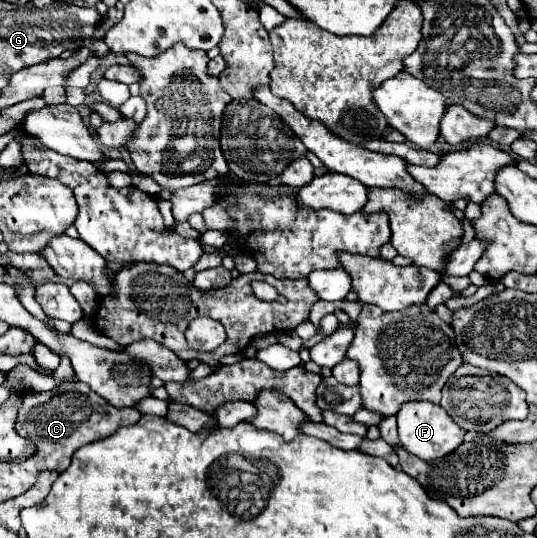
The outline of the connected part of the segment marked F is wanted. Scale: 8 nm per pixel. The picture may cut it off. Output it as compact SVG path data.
M431 402L403 404L397 412L397 424L399 424L401 446L423 460L435 460L453 452L463 442L463 434L465 434L439 404L431 404Z

